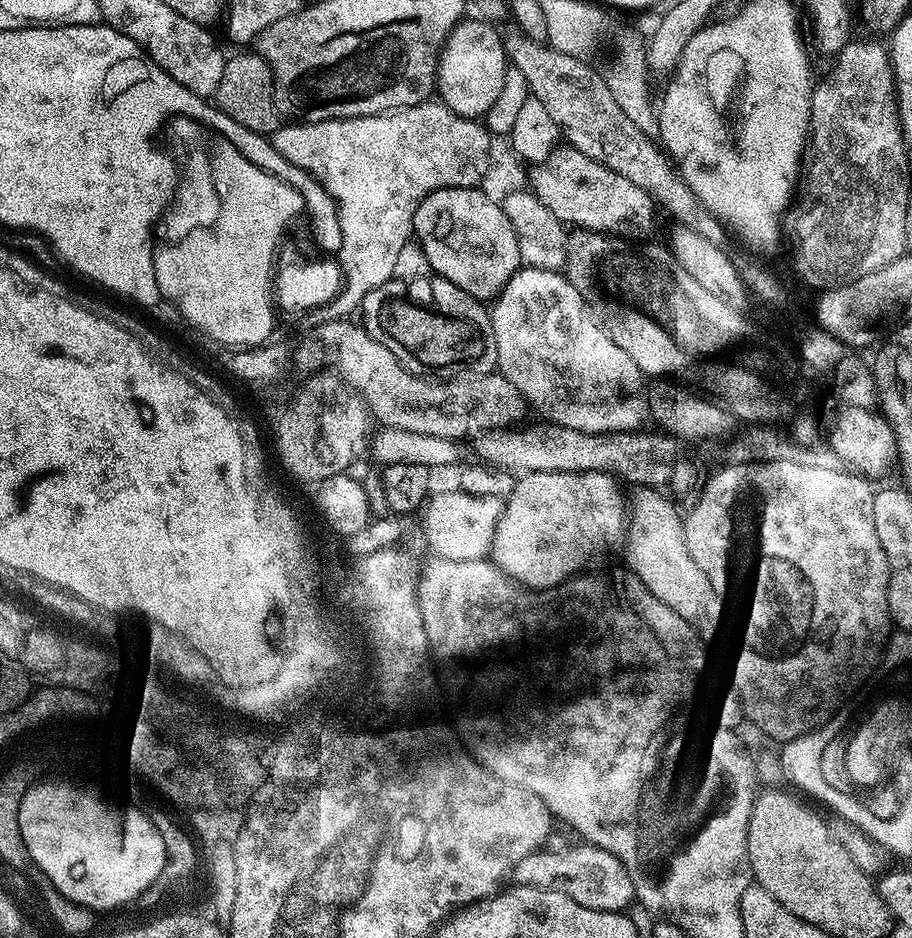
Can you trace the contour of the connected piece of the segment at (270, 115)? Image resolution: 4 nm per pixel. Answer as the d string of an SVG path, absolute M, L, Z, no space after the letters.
M240 50L237 56L229 55L224 61L222 82L214 97L215 107L225 112L234 122L246 126L246 130L271 134L280 127L282 117L278 107L276 85L272 83L272 71L263 56L256 50Z

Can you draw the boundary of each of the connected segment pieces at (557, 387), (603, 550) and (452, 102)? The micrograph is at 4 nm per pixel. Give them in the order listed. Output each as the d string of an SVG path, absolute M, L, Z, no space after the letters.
M521 267L504 284L491 301L492 340L496 343L496 363L500 375L514 382L533 409L545 416L549 425L569 427L584 432L618 432L636 430L648 416L642 395L642 374L630 354L614 346L610 338L590 315L578 290L567 275L541 268Z
M526 472L523 473L513 483L512 492L504 500L504 509L502 510L502 518L496 527L494 534L494 542L492 543L492 551L490 559L508 575L514 578L520 584L524 584L527 588L556 588L557 585L563 584L565 580L571 580L573 576L583 573L587 564L592 564L595 560L600 560L612 547L621 543L622 537L626 532L626 504L624 508L624 496L620 493L621 481L610 472Z
M466 18L456 25L440 51L438 96L450 110L459 116L483 118L494 106L502 82L506 78L506 57L501 33L486 20Z

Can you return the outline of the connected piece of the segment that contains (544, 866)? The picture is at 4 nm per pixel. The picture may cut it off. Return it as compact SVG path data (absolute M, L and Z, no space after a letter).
M587 842L576 843L573 843L566 850L554 850L553 852L537 850L526 854L526 858L522 858L522 862L516 864L515 883L535 888L549 888L558 894L566 894L566 898L574 898L574 902L578 902L578 906L586 906L590 910L602 910L603 912L628 910L628 907L636 900L636 890L626 866L622 866L622 862L618 862L618 858L614 858L614 854L610 854L598 846Z

